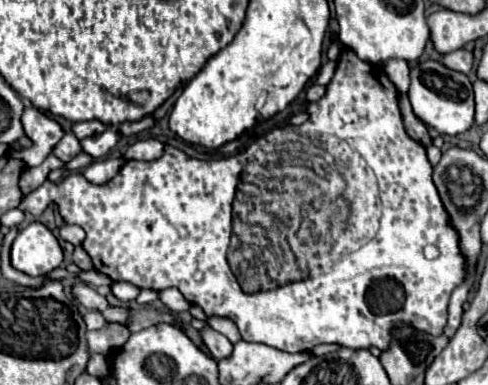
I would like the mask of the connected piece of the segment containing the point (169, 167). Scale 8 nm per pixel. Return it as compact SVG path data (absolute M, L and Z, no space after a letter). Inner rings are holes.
M344 50L336 74L326 86L326 94L308 106L310 118L300 126L300 130L344 138L374 170L380 190L380 216L376 218L374 236L356 252L342 256L330 272L316 278L290 282L256 294L242 292L236 282L224 252L228 252L230 244L232 203L238 176L248 163L250 154L238 154L222 160L196 160L178 148L166 146L158 160L130 160L110 182L100 186L90 184L80 172L68 174L60 184L46 180L42 186L26 194L18 208L38 216L50 204L56 204L66 224L76 224L86 232L82 248L92 258L94 270L106 274L114 282L130 282L138 288L164 290L174 286L190 304L200 306L208 318L230 318L238 326L244 342L262 342L284 352L304 352L328 342L338 342L354 350L370 346L386 350L390 346L390 330L404 324L412 324L416 330L440 336L446 326L450 294L464 280L466 260L458 248L458 232L448 224L448 214L432 182L432 164L426 158L426 148L406 134L396 96L398 92L382 68L362 62L352 50ZM426 244L434 244L440 250L440 256L426 260L422 254Z

